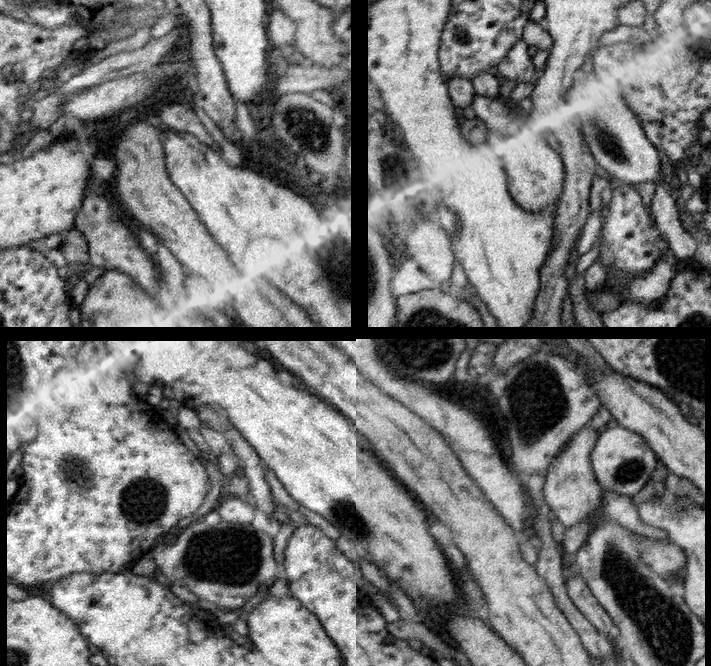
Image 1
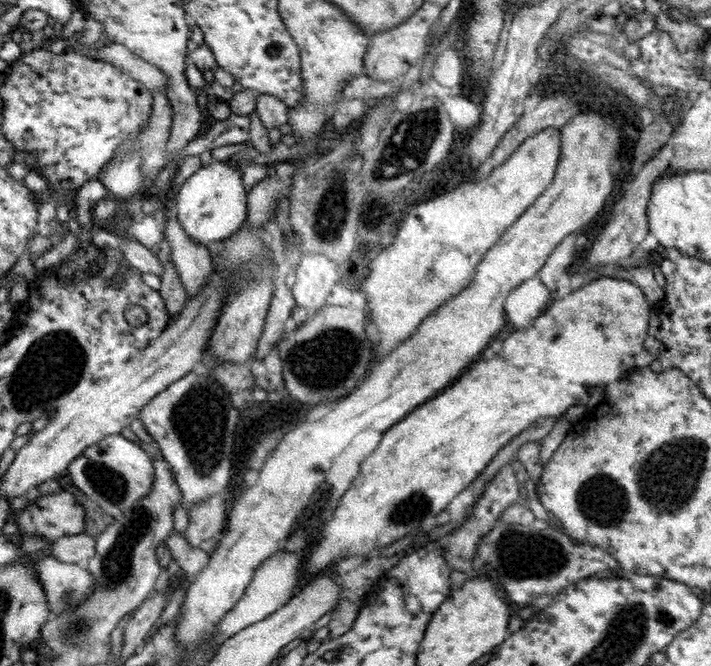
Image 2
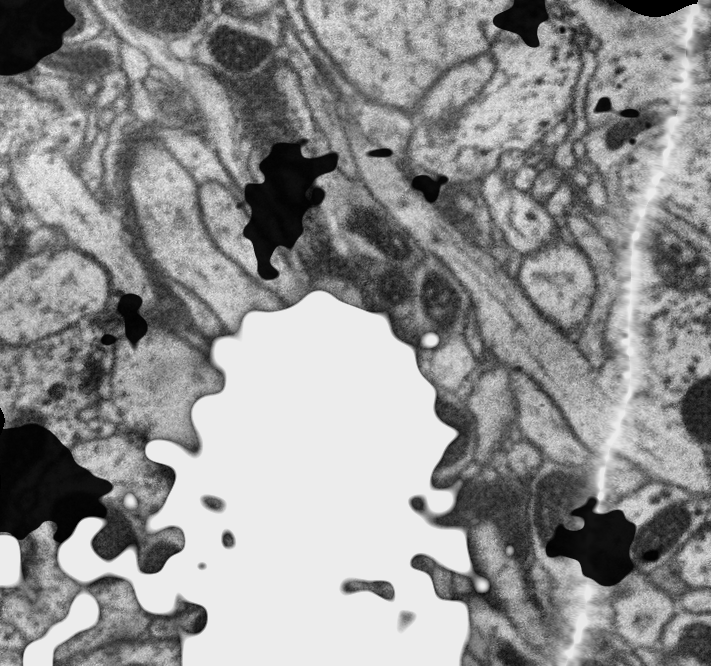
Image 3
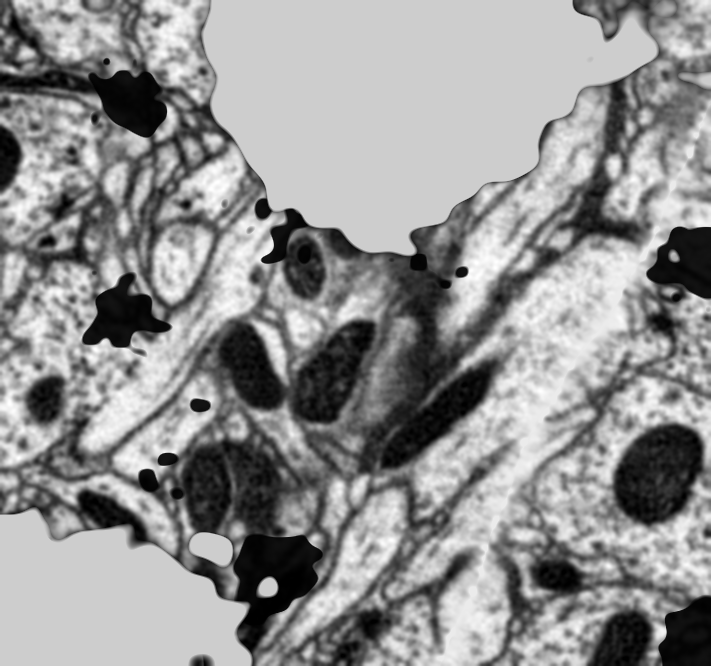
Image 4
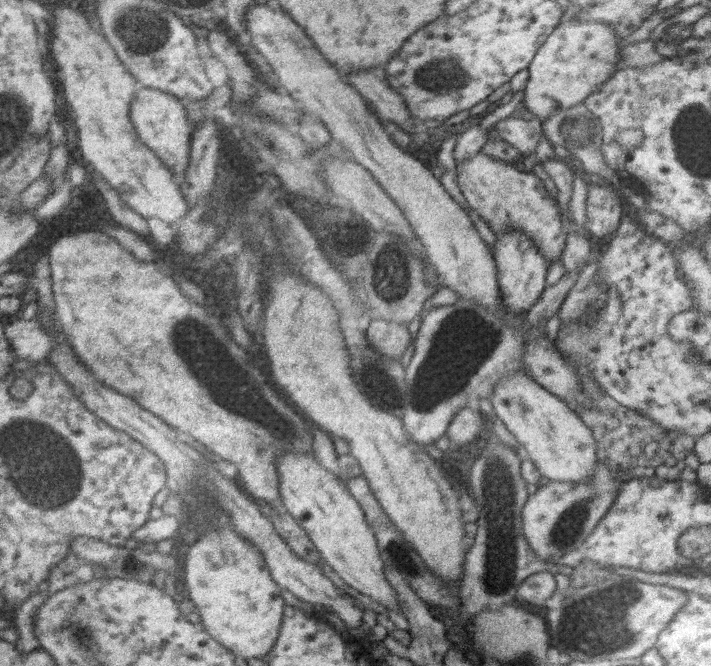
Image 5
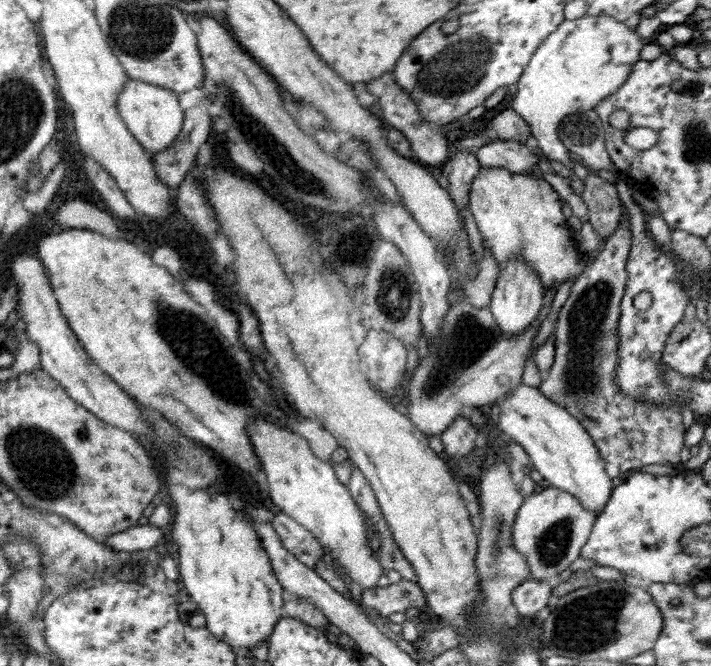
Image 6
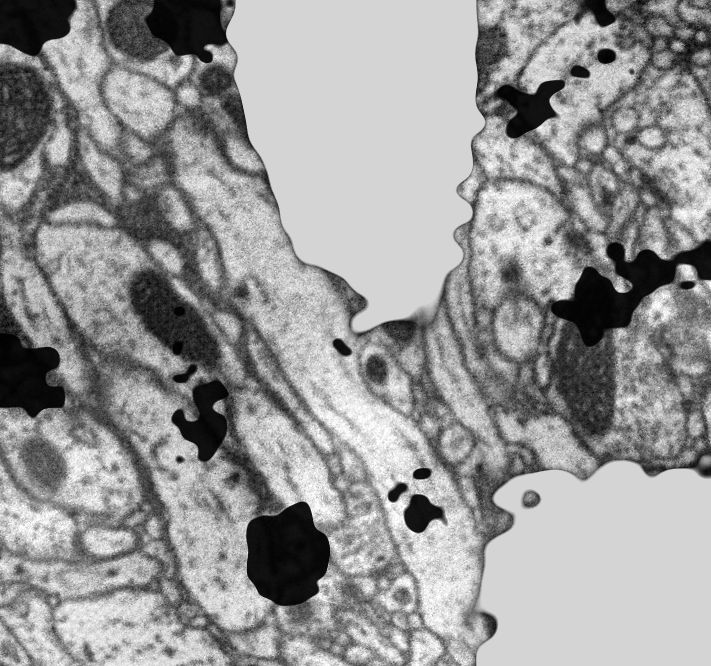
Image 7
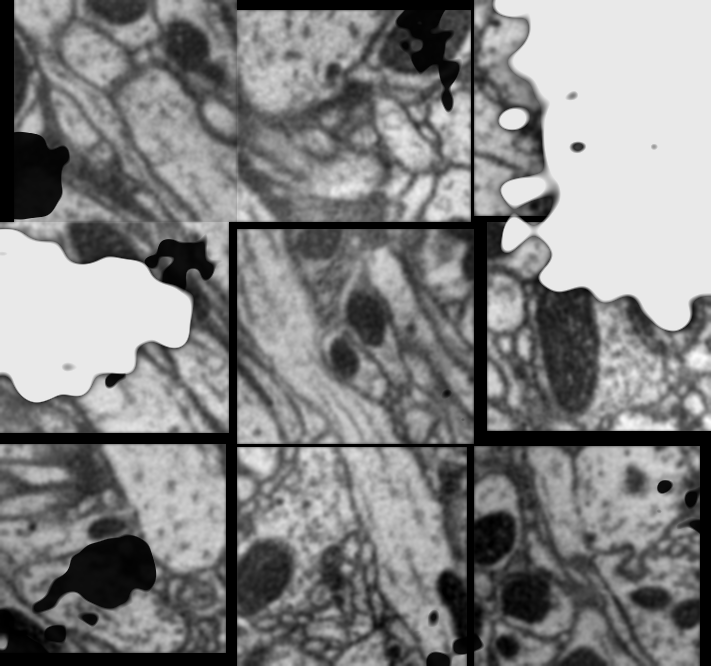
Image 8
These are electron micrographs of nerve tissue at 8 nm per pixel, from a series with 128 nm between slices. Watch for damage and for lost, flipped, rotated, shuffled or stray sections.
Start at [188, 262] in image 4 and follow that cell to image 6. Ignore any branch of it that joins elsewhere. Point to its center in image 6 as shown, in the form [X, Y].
[518, 296]

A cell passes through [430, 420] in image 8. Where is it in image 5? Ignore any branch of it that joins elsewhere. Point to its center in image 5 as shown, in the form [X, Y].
[465, 427]

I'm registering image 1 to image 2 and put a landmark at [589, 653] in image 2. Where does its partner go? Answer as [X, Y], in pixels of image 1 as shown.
[160, 653]

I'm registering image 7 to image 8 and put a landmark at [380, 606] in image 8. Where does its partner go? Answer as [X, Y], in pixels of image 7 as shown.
[420, 635]

